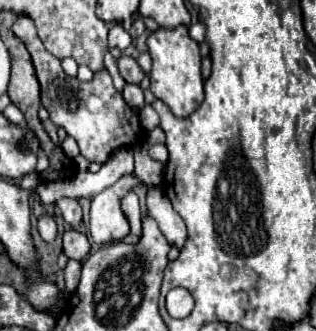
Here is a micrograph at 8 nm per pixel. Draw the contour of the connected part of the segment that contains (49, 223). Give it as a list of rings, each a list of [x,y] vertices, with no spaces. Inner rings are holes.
[[[41,215],[37,229],[39,229],[43,241],[47,241],[47,243],[51,243],[57,235],[57,225],[55,225],[55,219],[51,215]]]

